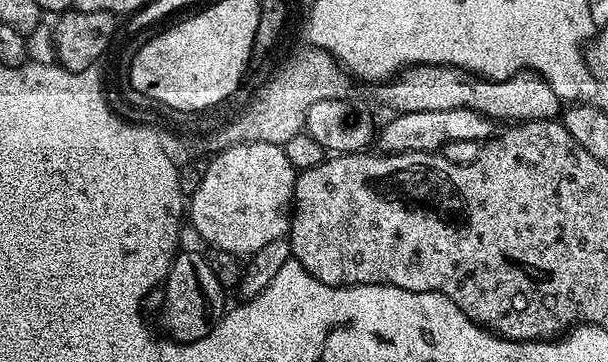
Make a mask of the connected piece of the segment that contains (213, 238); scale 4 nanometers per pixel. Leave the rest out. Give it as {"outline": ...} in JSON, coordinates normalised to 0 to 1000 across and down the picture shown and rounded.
{"outline":[[[413,392],[411,398],[391,398],[362,417],[347,439],[349,450],[336,459],[337,483],[332,486],[332,503],[326,511],[324,528],[313,541],[313,566],[308,572],[306,591],[316,602],[316,624],[329,644],[329,657],[336,669],[344,669],[344,682],[357,691],[370,691],[390,707],[411,707],[418,696],[424,696],[424,685],[431,685],[438,674],[444,674],[444,663],[457,663],[469,655],[477,635],[477,572],[480,569],[480,533],[487,517],[488,470],[477,453],[477,442],[470,442],[470,420],[465,403],[452,403],[451,398],[431,398],[429,392]]]}

